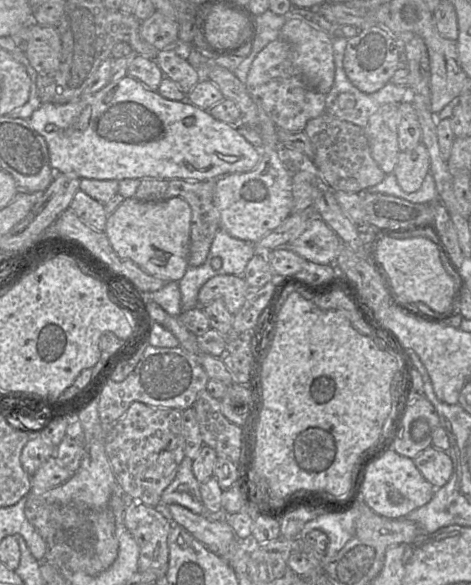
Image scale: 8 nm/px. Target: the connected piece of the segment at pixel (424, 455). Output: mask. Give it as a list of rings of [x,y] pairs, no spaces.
[[[432,446],[419,453],[413,462],[422,476],[435,489],[443,487],[453,473],[453,463],[448,454]]]

